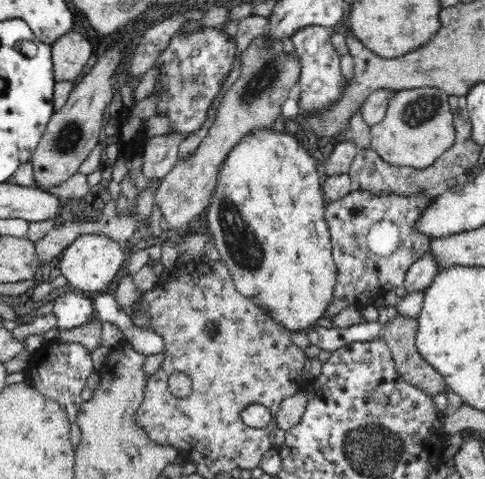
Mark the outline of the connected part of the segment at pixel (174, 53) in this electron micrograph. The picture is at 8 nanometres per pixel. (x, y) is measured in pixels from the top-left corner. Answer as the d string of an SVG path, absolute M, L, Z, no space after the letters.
M206 28L191 36L177 32L171 38L170 46L161 52L156 66L160 66L162 78L156 88L166 87L160 103L158 103L157 114L170 115L173 130L179 130L183 134L194 134L200 130L200 126L208 118L208 108L222 86L222 80L228 76L232 68L236 48L232 38L228 40L225 34L221 34L217 28Z

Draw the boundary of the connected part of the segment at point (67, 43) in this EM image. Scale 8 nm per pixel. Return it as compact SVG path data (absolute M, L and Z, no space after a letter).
M74 31L58 38L50 45L54 82L73 82L82 74L86 62L92 58L92 44Z

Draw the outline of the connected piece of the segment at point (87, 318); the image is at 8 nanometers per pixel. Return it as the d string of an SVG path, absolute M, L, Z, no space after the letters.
M61 288L54 294L53 313L58 319L59 329L71 329L93 323L98 319L91 295Z

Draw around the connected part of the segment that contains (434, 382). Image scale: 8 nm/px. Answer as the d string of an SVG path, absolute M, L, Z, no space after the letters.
M392 314L391 320L382 328L382 338L391 350L401 377L433 398L445 394L447 384L442 375L420 356L415 345L417 328L417 319Z

